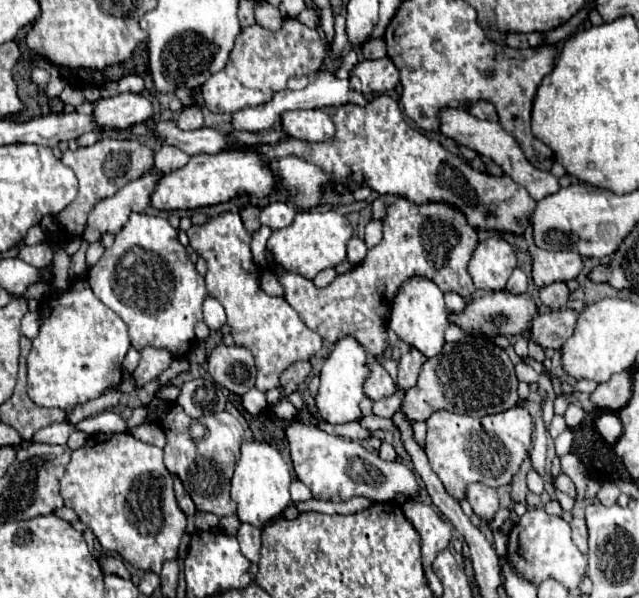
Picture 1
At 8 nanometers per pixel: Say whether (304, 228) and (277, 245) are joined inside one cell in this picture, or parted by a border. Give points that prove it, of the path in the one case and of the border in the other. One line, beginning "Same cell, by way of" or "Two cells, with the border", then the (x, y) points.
Same cell, by way of (294, 241)

